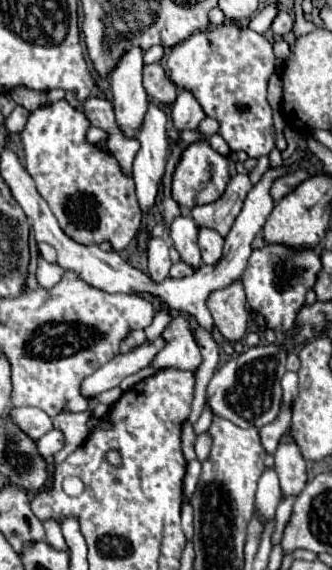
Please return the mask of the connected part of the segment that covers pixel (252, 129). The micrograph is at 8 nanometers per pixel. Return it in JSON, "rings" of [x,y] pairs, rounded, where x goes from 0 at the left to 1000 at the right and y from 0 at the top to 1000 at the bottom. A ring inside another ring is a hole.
{"rings":[[[678,37],[527,79],[503,100],[503,118],[515,142],[539,156],[569,156],[611,195],[666,216],[660,237],[696,265],[738,265],[750,275],[810,272],[828,258],[828,223],[816,184],[804,181],[804,146],[828,125],[828,96],[798,61]]]}

